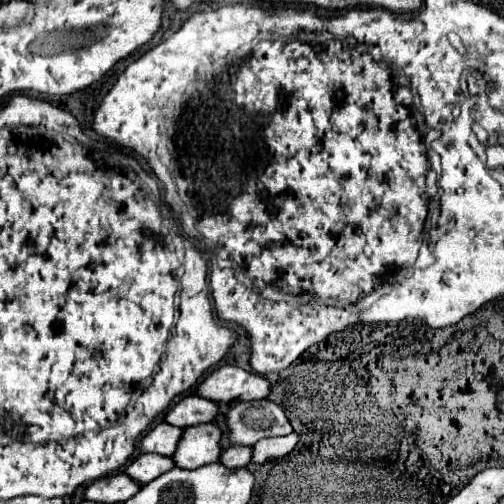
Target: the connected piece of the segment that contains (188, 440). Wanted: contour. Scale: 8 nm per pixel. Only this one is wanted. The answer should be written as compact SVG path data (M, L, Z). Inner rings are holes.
M200 424L186 428L178 442L174 460L178 468L198 468L204 464L220 462L222 456L222 430L216 424Z

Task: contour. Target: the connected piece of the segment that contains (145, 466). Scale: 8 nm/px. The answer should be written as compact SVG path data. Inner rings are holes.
M140 454L124 472L138 480L142 486L148 484L150 480L158 478L160 474L172 470L172 456L162 456L162 454Z

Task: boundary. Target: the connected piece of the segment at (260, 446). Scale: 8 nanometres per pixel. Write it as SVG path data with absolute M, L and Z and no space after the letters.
M292 432L288 436L278 436L278 438L264 438L262 442L254 444L252 462L266 464L276 458L284 458L284 454L290 454L298 442L300 442L300 434L296 434L296 432Z

